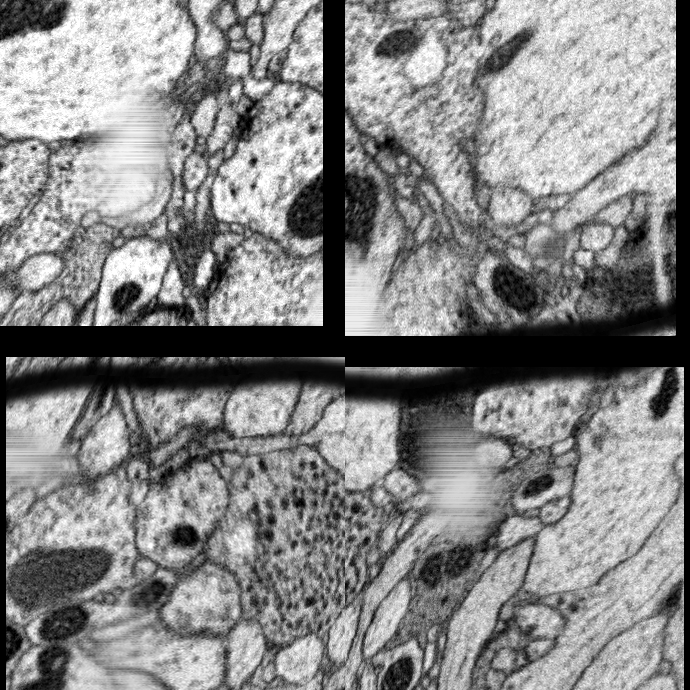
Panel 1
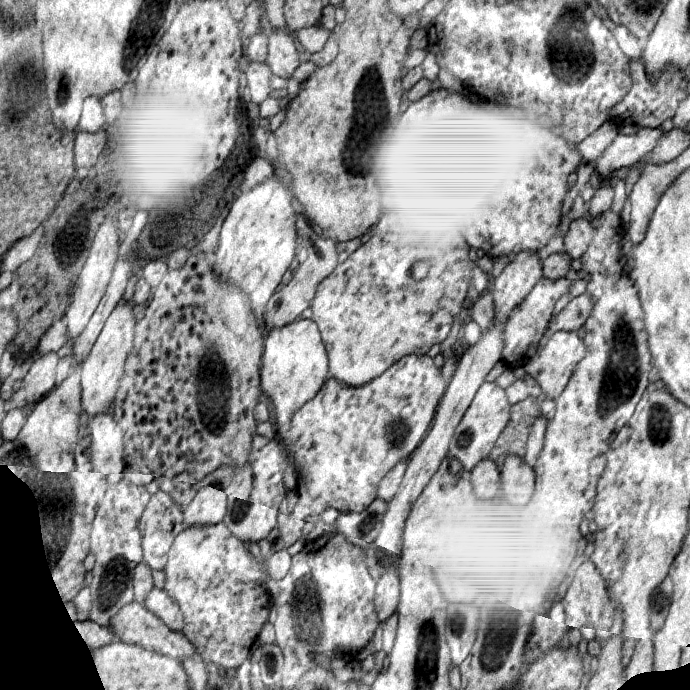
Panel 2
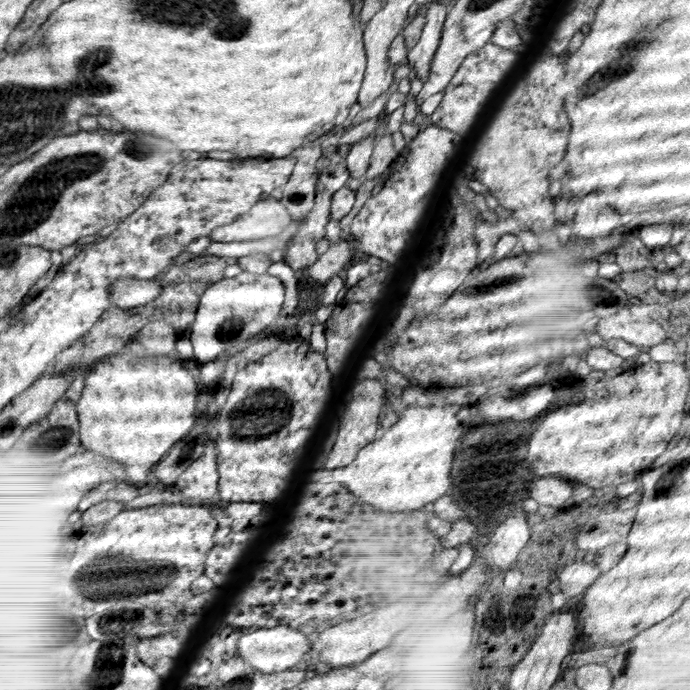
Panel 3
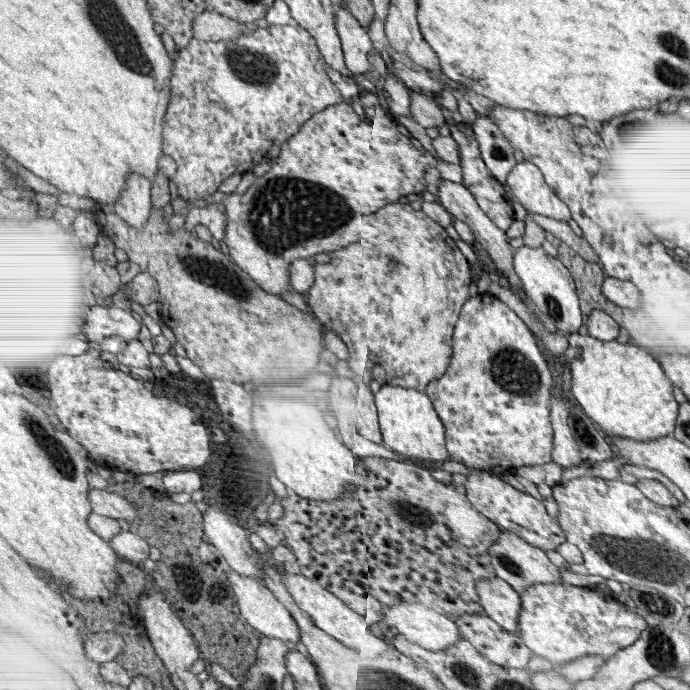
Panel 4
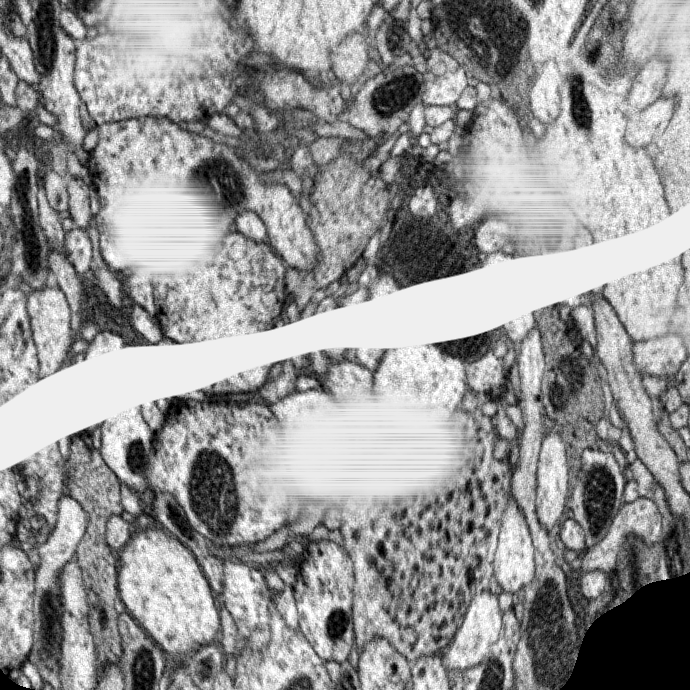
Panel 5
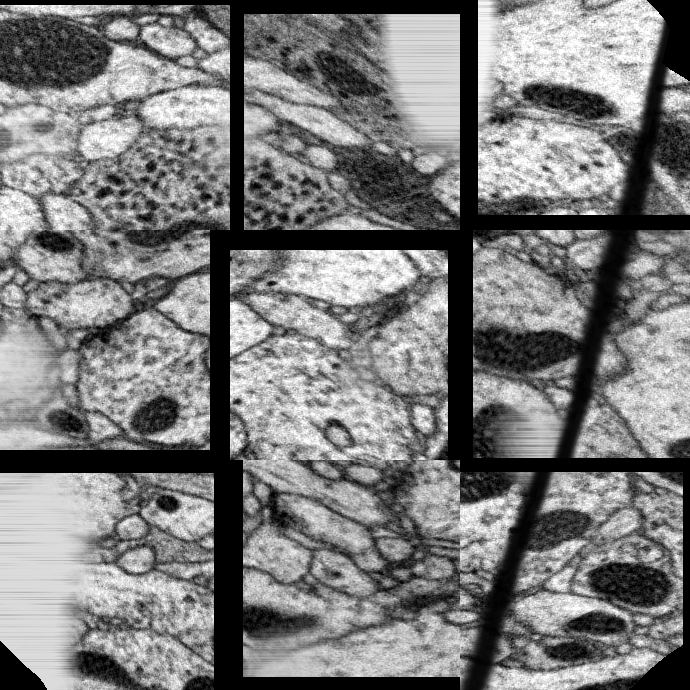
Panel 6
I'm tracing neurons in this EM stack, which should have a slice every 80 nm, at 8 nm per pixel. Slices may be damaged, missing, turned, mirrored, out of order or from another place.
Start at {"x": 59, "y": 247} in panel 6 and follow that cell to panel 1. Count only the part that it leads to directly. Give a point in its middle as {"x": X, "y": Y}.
{"x": 207, "y": 605}

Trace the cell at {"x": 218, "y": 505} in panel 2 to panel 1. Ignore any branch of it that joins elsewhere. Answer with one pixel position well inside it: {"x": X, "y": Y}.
{"x": 246, "y": 646}

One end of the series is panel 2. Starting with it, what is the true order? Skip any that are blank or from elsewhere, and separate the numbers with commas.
2, 6, 4, 3, 1, 5

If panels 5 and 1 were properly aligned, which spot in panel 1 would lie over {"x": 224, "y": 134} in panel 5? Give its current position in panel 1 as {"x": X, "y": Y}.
{"x": 381, "y": 169}

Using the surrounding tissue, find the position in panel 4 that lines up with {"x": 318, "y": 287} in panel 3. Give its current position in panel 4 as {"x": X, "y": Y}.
{"x": 483, "y": 237}

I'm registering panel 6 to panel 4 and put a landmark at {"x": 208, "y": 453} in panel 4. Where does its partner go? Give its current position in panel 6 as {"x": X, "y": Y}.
{"x": 434, "y": 200}

